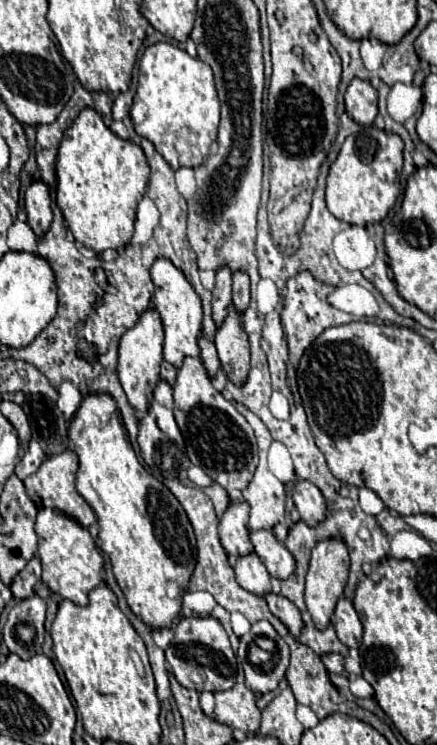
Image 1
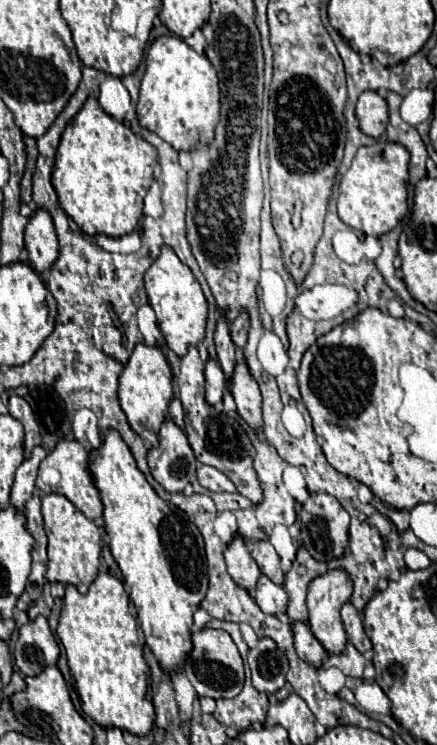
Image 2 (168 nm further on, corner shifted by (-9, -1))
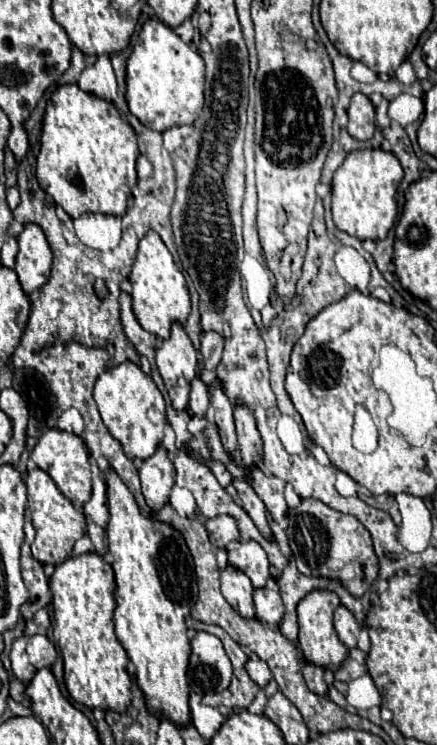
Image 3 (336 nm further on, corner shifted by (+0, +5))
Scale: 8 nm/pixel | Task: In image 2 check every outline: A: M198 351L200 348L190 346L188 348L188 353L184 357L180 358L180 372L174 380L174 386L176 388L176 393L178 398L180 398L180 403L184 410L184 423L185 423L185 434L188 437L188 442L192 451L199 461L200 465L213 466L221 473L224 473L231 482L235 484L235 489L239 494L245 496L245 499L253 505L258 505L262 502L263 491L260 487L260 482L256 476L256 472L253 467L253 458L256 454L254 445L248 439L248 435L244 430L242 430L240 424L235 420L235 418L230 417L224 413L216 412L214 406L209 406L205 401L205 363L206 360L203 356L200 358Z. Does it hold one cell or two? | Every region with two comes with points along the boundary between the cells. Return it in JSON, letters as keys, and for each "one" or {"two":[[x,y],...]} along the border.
{"A":"one"}

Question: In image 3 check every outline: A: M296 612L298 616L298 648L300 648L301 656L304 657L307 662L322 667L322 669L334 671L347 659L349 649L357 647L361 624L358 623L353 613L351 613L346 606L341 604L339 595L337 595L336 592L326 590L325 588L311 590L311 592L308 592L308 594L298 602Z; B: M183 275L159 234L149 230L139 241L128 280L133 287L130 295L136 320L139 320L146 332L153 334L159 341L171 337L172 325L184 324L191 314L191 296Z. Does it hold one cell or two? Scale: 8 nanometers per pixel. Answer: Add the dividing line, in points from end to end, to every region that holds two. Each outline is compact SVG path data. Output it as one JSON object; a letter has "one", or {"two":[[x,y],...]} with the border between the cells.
{"A":{"two":[[340,603],[332,613],[332,621],[336,634],[348,649]]},"B":"one"}

